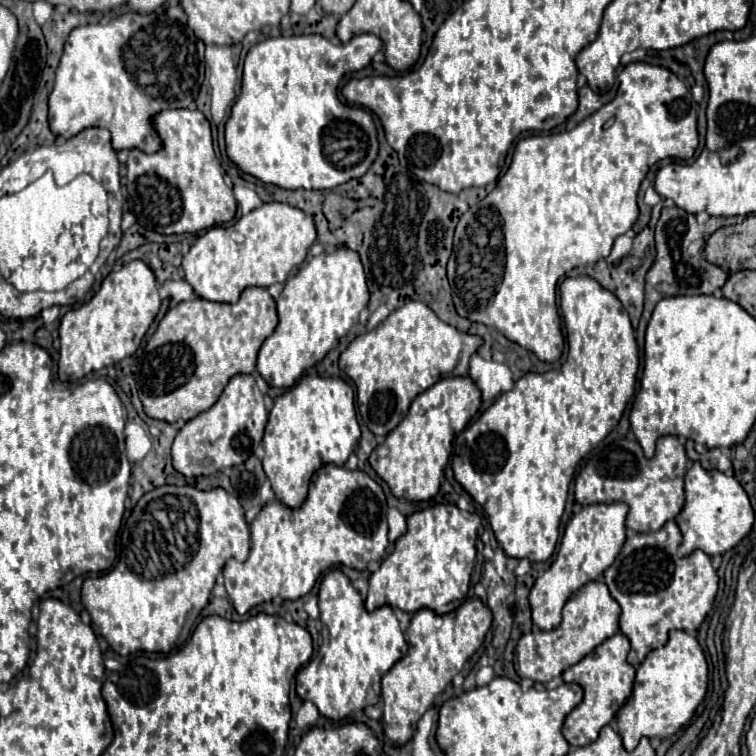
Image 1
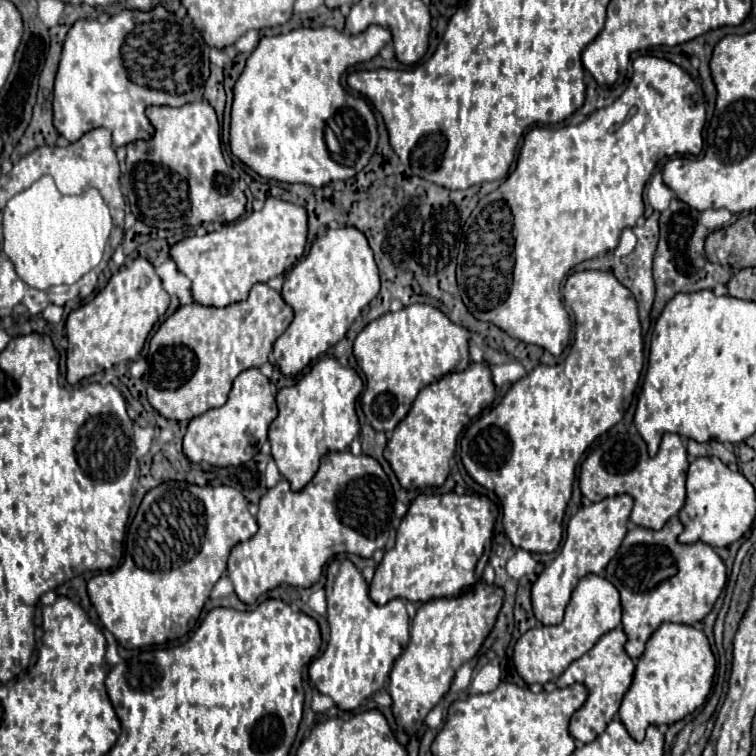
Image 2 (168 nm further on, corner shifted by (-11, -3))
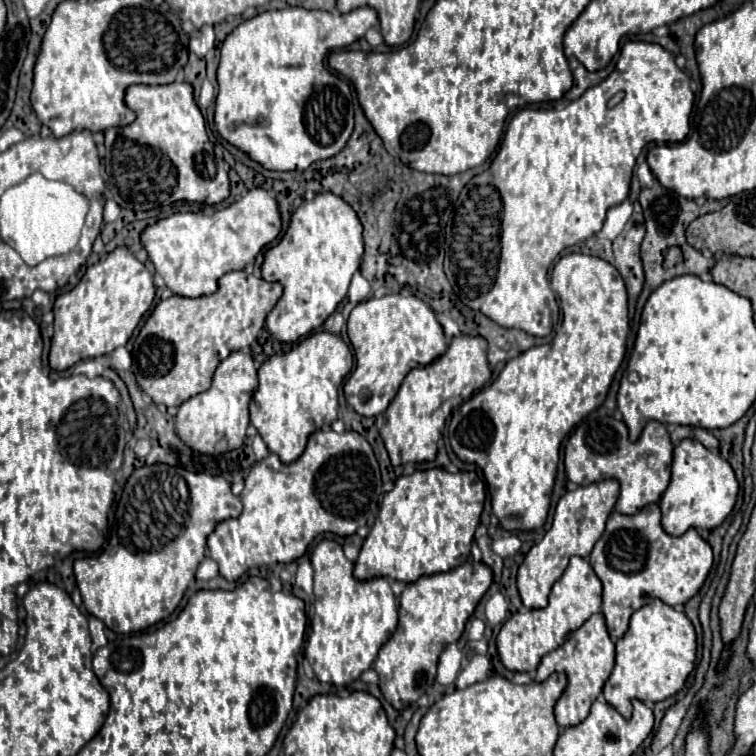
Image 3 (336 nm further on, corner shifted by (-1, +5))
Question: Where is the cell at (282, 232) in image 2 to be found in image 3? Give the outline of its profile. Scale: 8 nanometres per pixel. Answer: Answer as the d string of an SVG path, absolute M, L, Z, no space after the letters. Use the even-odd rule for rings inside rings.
M256 187L248 191L240 201L214 211L212 215L202 215L202 213L174 213L156 225L150 225L142 233L142 243L150 255L150 261L154 263L156 271L162 275L164 283L168 289L172 289L174 295L182 297L202 297L202 295L212 295L218 291L218 279L230 271L242 271L246 265L252 265L258 257L258 253L272 241L278 239L282 231L282 217L278 211L276 199Z

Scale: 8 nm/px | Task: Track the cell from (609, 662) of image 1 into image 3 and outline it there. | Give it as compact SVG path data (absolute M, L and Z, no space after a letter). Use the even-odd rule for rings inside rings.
M596 613L580 629L576 629L564 645L560 645L556 651L552 651L540 661L536 670L536 682L545 681L554 671L564 671L568 677L568 687L554 707L556 723L560 727L580 725L588 717L592 703L602 693L602 687L614 669L614 659L616 659L616 651L606 631L606 621L602 619L602 613Z

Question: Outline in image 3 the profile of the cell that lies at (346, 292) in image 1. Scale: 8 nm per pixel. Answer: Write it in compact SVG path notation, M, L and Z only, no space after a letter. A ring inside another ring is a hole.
M320 193L314 197L314 201L304 201L300 207L296 207L288 231L284 233L280 243L268 249L264 255L262 277L268 281L276 281L284 287L284 295L280 297L272 313L266 317L268 333L280 343L298 343L300 339L310 335L316 327L322 327L322 323L336 311L336 307L346 297L350 279L360 269L362 253L364 243L362 243L360 219L344 199L340 199L334 193Z

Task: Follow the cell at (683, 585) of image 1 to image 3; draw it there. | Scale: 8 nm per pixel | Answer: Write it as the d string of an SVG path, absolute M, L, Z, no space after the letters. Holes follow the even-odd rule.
M656 503L636 515L614 511L608 517L604 535L590 553L590 565L604 585L602 613L612 641L618 641L628 631L632 613L644 607L648 597L660 599L670 607L684 605L702 589L712 569L712 549L698 531L688 529L684 535L672 537L662 529L660 517L662 513Z

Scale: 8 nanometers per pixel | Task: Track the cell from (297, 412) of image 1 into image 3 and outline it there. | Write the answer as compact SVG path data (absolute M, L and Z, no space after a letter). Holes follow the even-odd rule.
M320 331L300 341L292 351L270 357L258 369L260 385L250 403L250 421L282 463L294 463L306 449L308 437L338 419L338 389L352 365L348 345L338 335Z

